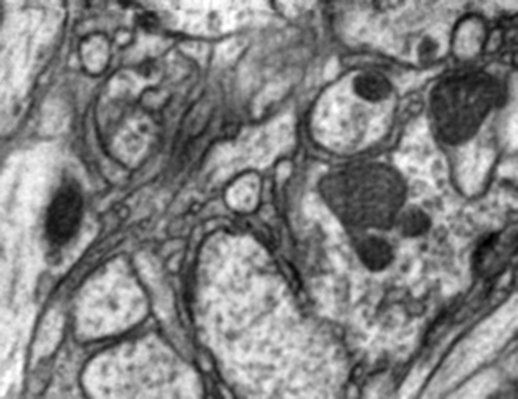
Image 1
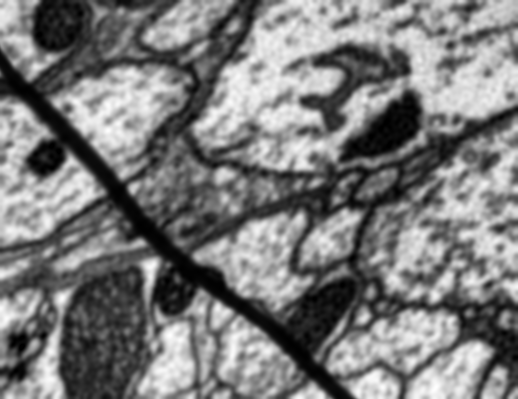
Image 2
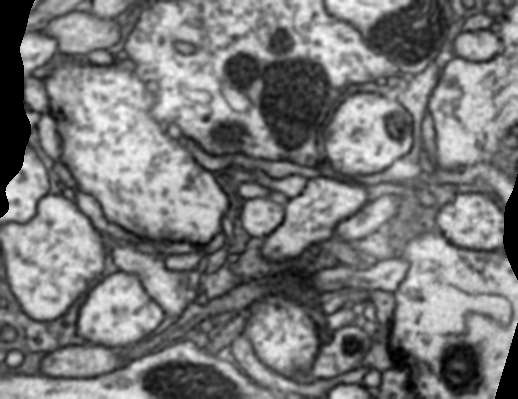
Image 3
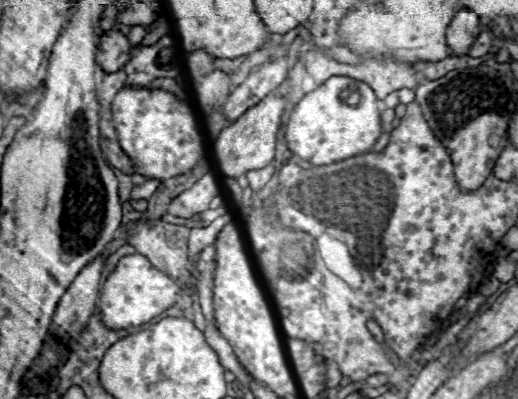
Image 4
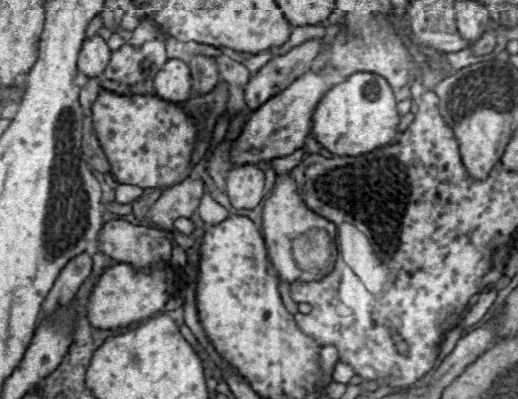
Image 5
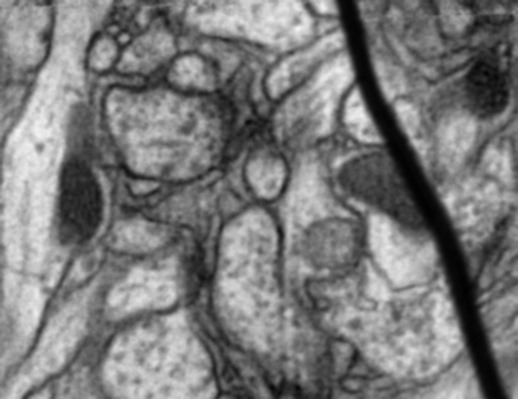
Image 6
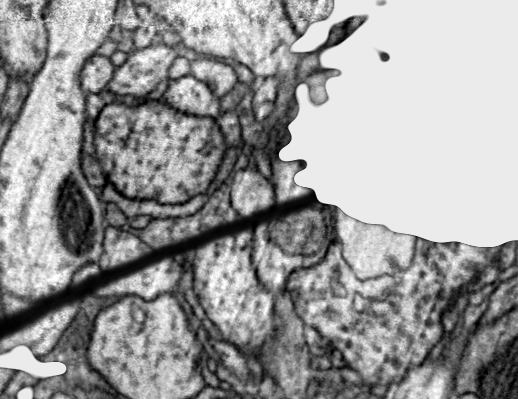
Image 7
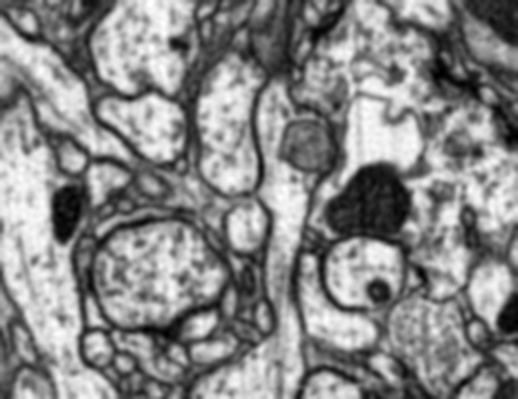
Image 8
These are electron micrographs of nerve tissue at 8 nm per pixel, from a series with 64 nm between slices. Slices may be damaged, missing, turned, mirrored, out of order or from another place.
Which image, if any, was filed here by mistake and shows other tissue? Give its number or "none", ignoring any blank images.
2

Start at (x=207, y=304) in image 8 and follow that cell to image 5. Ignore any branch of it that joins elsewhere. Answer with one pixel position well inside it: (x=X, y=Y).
(x=150, y=143)

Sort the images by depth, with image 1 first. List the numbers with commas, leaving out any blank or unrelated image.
1, 3, 4, 5, 6, 7, 8

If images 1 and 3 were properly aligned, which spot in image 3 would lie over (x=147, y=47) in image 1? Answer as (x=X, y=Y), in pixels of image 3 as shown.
(x=372, y=351)

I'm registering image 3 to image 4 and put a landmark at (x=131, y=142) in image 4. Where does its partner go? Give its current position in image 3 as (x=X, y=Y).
(x=265, y=352)

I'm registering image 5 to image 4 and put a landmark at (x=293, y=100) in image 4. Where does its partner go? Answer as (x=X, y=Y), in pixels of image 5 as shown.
(x=317, y=92)

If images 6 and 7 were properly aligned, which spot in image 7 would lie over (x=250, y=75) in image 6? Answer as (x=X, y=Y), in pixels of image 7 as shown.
(x=239, y=99)

